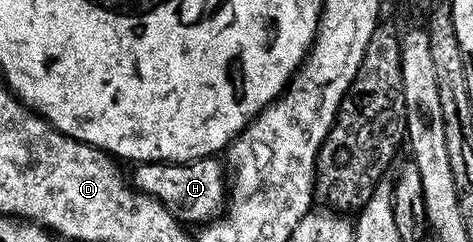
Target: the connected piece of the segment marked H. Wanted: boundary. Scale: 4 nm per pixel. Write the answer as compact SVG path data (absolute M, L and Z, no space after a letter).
M204 157L182 164L163 164L160 161L142 162L133 167L135 170L133 173L131 172L130 180L133 187L139 189L140 192L148 193L156 200L162 201L163 205L170 210L172 216L181 223L198 222L197 224L202 224L219 217L223 213L228 200L226 172L223 165L220 166L218 161L219 159L215 157Z

